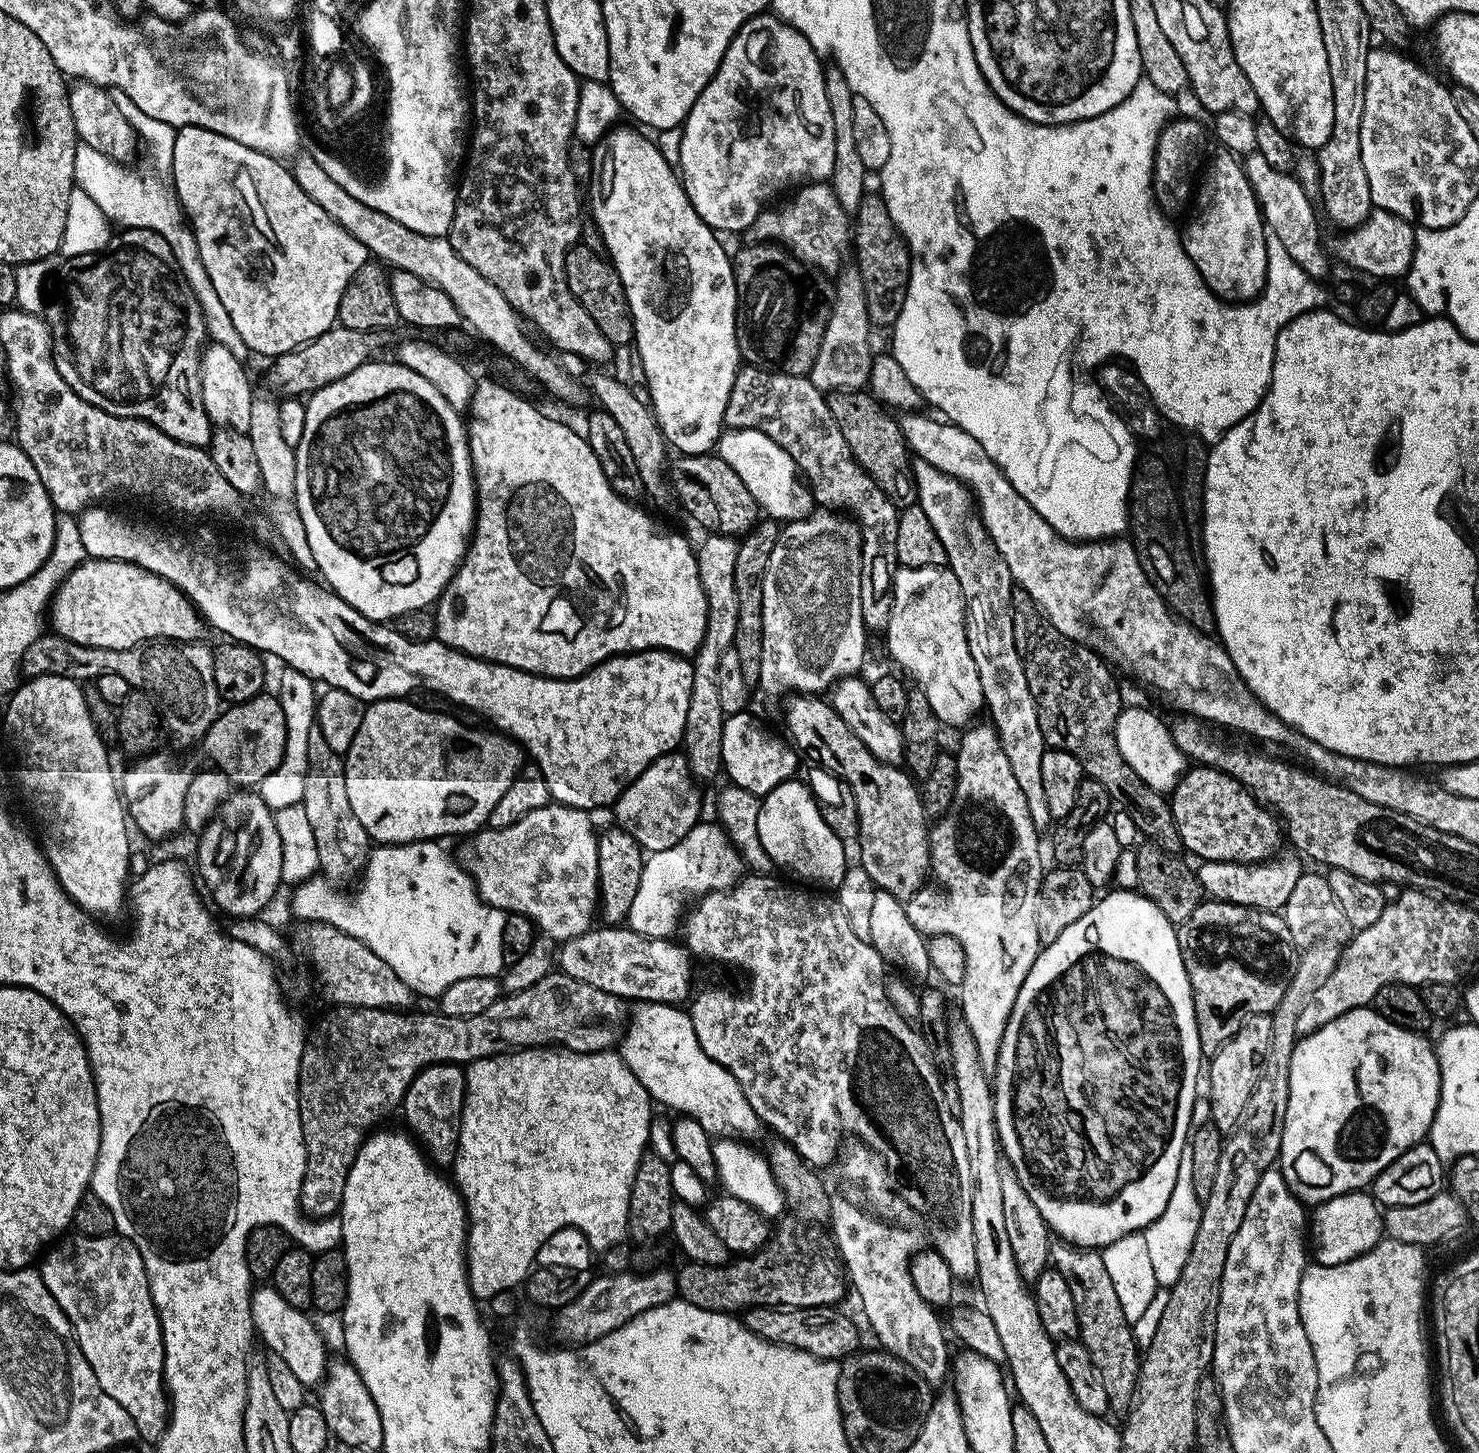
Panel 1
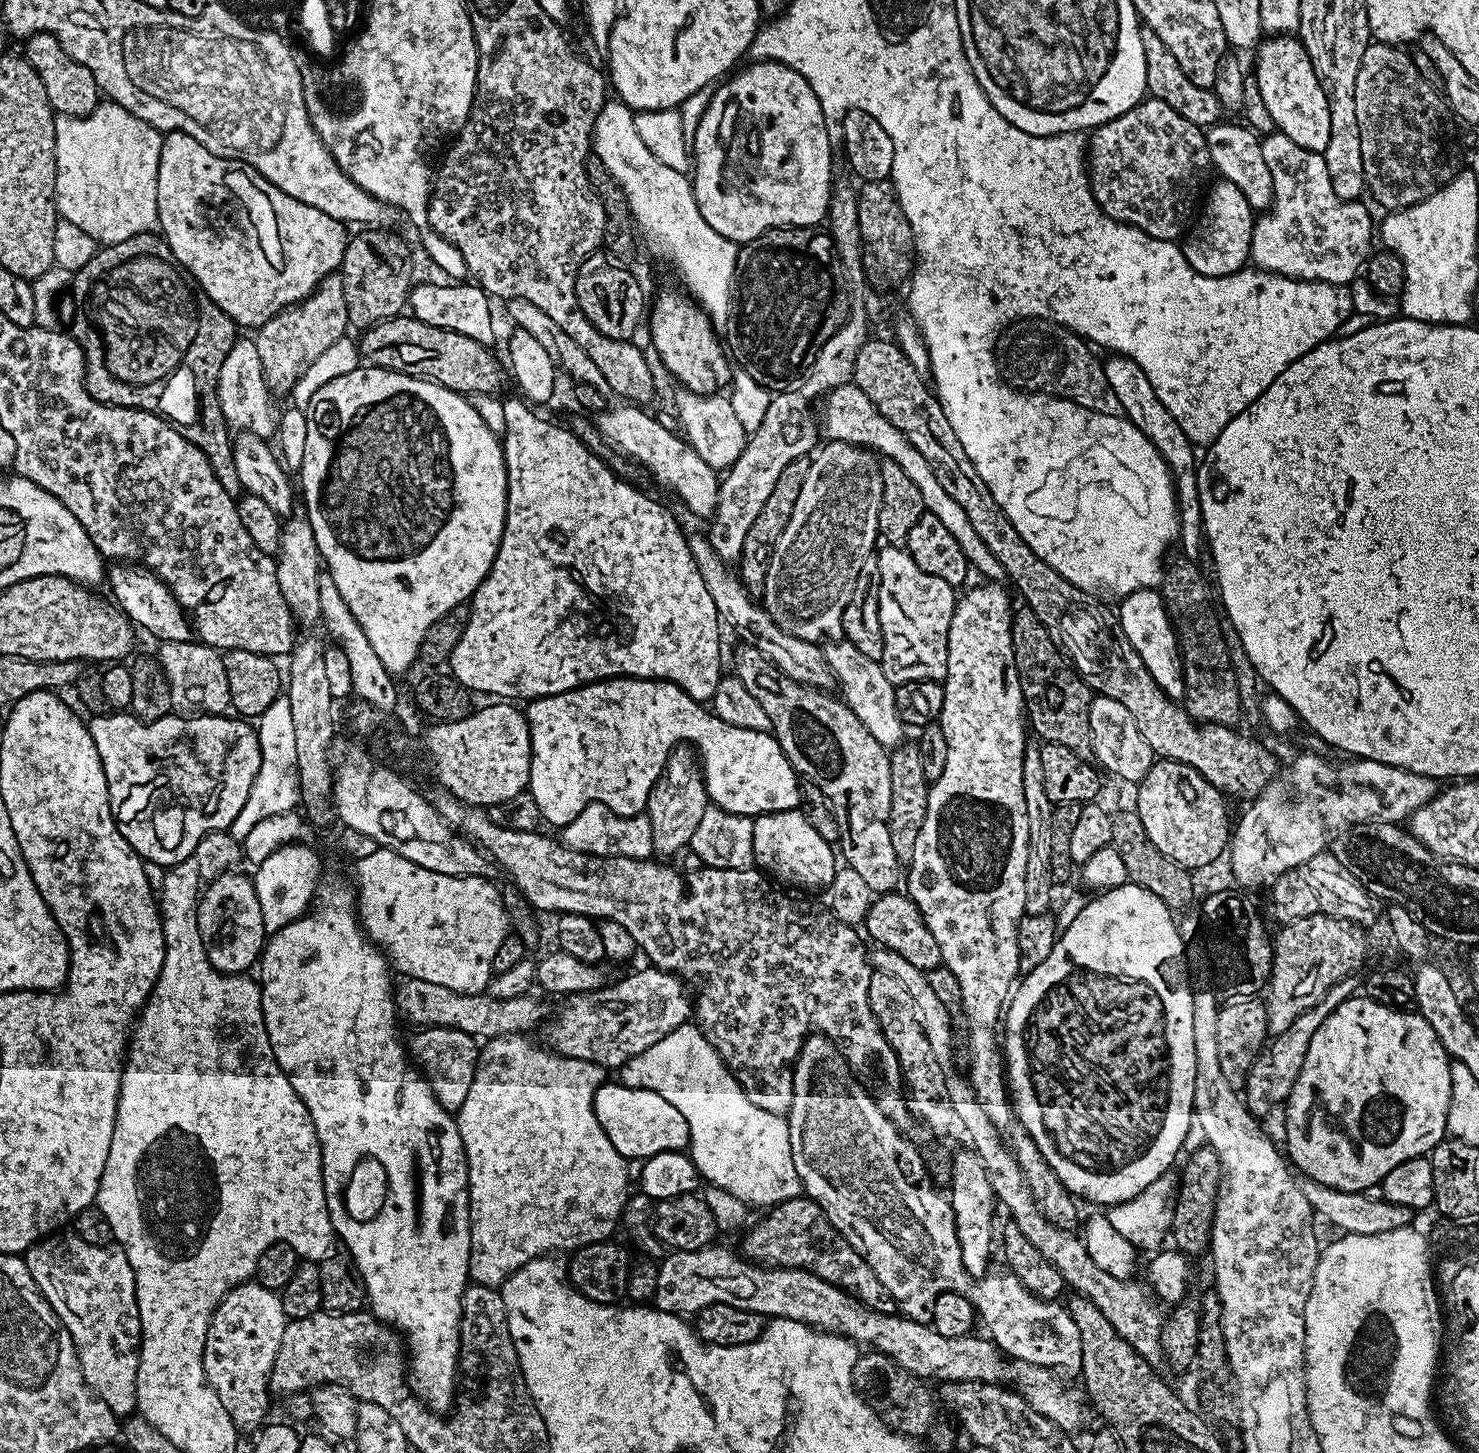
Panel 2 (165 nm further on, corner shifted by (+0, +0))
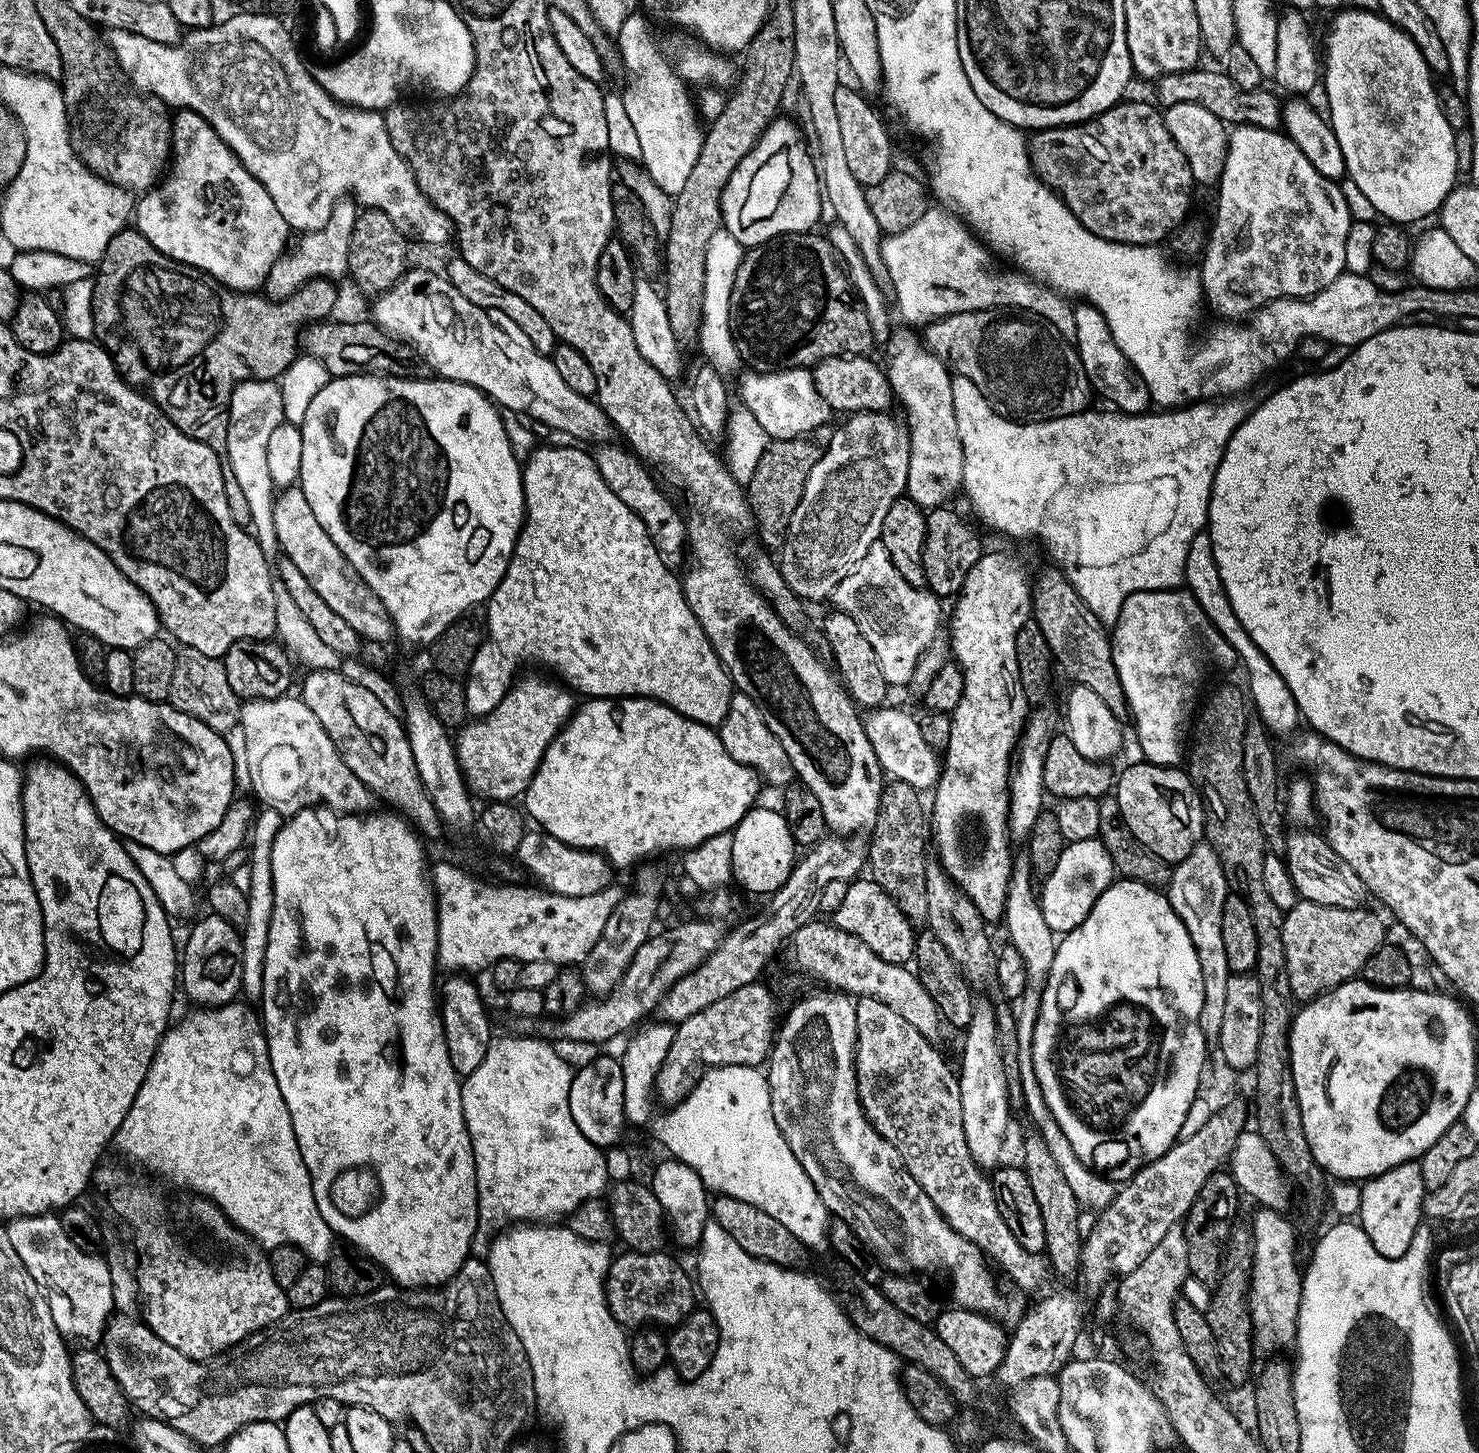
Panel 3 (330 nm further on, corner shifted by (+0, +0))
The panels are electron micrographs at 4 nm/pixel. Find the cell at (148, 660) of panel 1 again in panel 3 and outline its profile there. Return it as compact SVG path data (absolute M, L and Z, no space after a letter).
M181 647L177 651L174 666L174 682L170 685L168 700L173 708L176 708L180 712L190 714L202 722L206 722L206 726L210 726L221 734L225 734L235 724L239 724L240 722L242 701L239 696L234 694L234 690L230 690L230 682L226 682L226 670L224 669L223 659L207 656L193 648Z

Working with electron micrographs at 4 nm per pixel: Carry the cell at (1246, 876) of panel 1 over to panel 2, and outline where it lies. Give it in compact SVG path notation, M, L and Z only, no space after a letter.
M1303 751L1285 772L1283 769L1278 778L1251 801L1252 816L1237 824L1235 821L1226 860L1232 863L1232 876L1241 884L1237 884L1241 889L1267 889L1282 874L1303 869L1310 858L1329 847L1333 834L1339 834L1353 824L1400 824L1407 821L1419 808L1426 806L1426 802L1433 800L1438 791L1438 780L1434 776L1414 774L1405 768L1373 760L1344 758L1341 764L1335 764L1328 759L1327 755L1315 756Z

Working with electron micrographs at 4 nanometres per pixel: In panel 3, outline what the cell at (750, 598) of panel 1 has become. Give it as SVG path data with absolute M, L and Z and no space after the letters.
M802 435L785 440L772 440L758 461L758 470L754 470L754 478L750 478L746 485L750 516L753 521L756 519L756 532L765 544L761 544L765 549L779 550L784 547L790 518L794 510L798 510L798 502L802 502L806 478L810 478L810 470L814 470L822 451L822 444L812 439L816 438Z

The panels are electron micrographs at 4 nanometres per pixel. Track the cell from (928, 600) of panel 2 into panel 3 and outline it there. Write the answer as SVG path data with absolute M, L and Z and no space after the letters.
M878 542L870 546L866 558L856 563L852 573L838 582L830 600L836 603L835 611L844 612L858 622L870 646L874 646L882 678L886 678L888 685L911 685L919 659L938 638L941 601L927 587L915 588L906 582L894 562L890 562L886 546Z

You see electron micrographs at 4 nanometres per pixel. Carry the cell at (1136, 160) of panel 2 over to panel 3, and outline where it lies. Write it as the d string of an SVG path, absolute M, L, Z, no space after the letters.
M1128 100L1116 104L1112 108L1105 110L1101 116L1095 116L1092 120L1086 120L1082 124L1061 124L1059 128L1042 128L1031 133L1028 140L1028 156L1032 160L1032 170L1048 185L1054 192L1059 192L1066 206L1090 230L1090 234L1098 234L1098 238L1106 238L1110 242L1119 244L1150 244L1159 245L1159 240L1167 241L1172 233L1189 219L1188 211L1192 208L1192 188L1194 181L1192 171L1186 162L1186 154L1178 150L1178 142L1170 138L1170 130L1166 130L1163 111L1155 103L1147 104L1144 100Z

